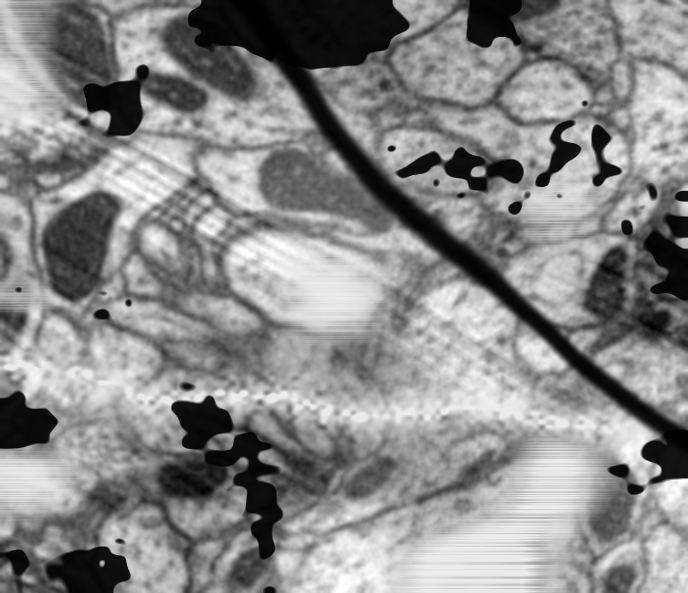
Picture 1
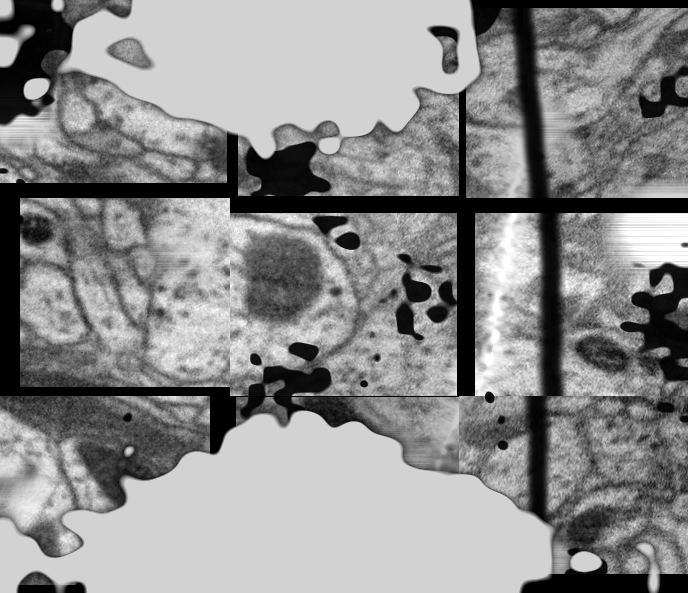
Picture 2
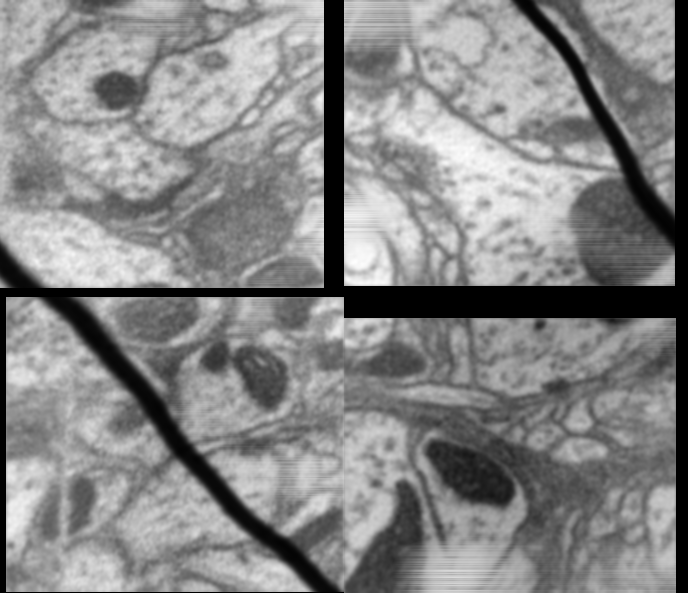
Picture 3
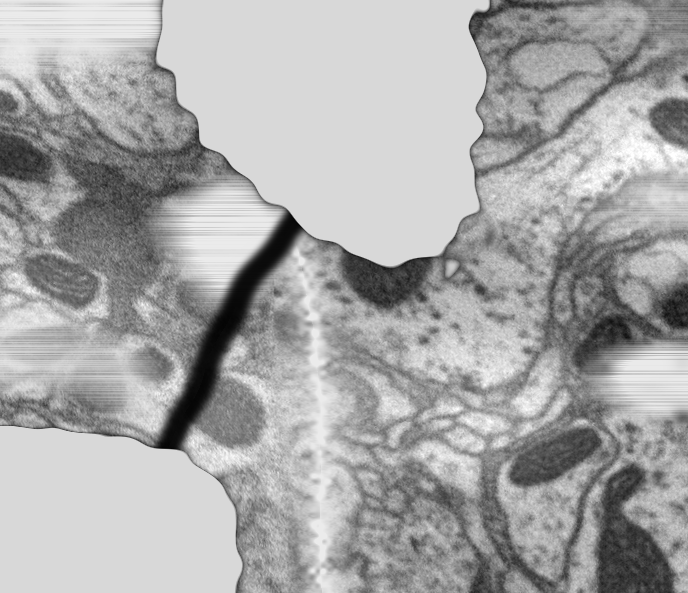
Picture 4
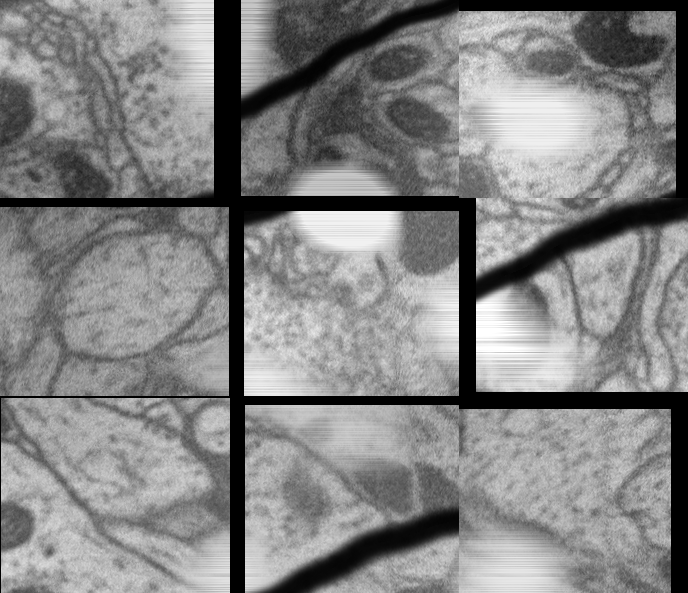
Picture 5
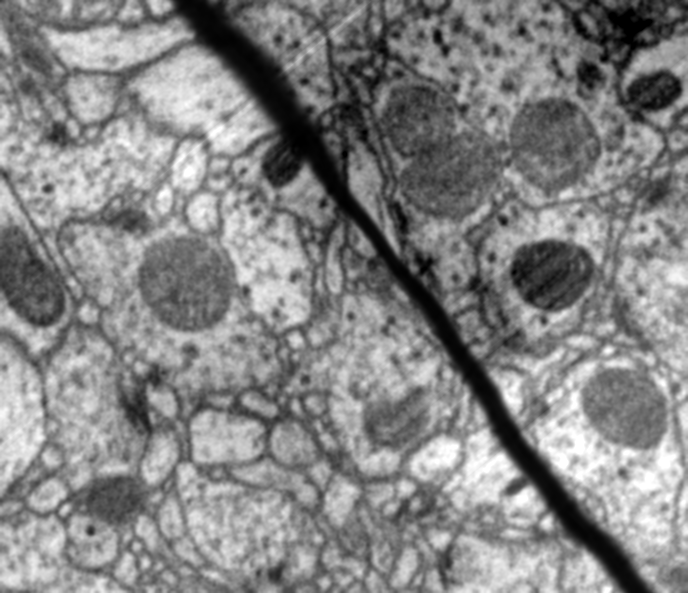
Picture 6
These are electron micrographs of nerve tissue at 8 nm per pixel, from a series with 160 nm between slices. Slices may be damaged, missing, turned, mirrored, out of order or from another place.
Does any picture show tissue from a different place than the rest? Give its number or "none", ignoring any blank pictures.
6

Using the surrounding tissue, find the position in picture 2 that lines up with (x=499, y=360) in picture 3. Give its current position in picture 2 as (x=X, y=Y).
(x=181, y=349)

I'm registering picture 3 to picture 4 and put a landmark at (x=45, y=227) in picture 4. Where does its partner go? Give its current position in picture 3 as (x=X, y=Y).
(x=282, y=230)

